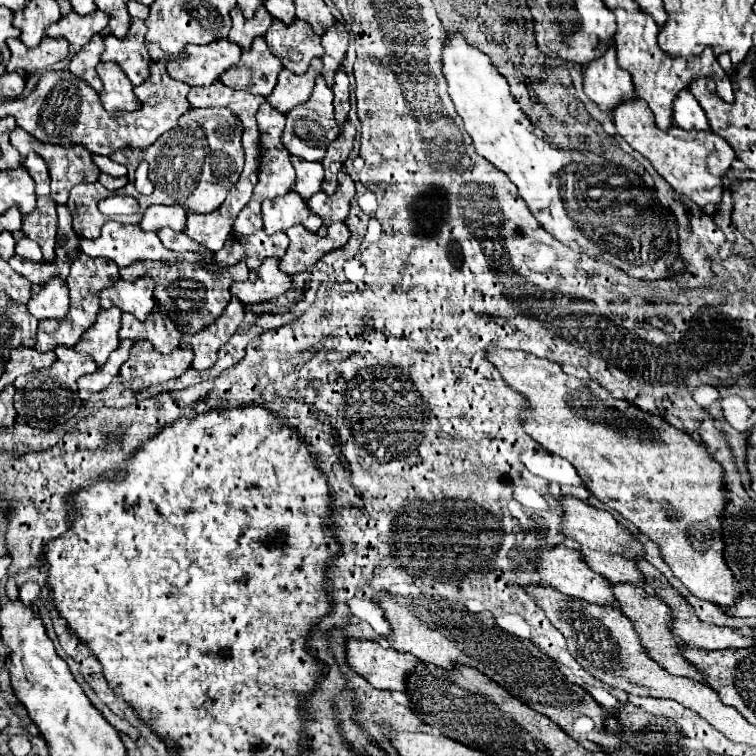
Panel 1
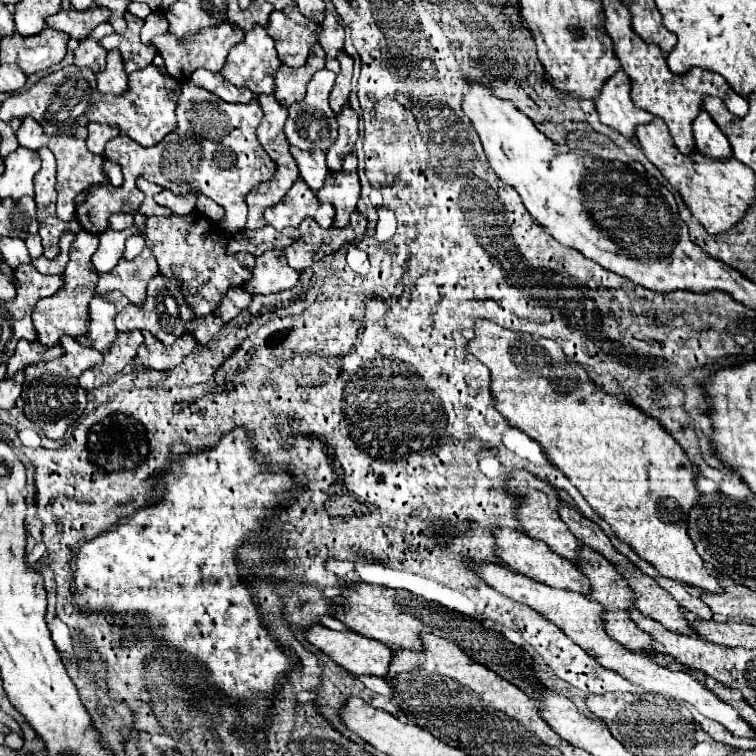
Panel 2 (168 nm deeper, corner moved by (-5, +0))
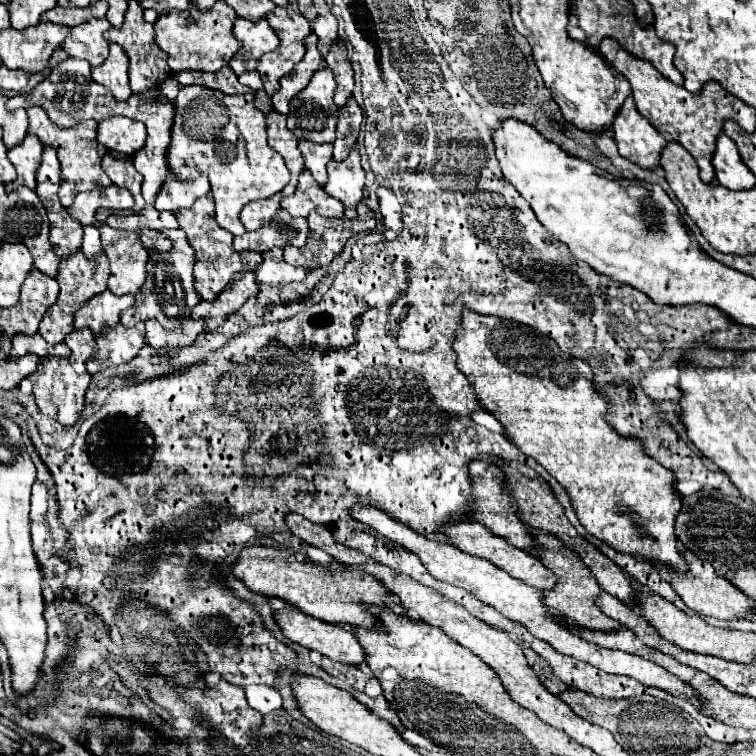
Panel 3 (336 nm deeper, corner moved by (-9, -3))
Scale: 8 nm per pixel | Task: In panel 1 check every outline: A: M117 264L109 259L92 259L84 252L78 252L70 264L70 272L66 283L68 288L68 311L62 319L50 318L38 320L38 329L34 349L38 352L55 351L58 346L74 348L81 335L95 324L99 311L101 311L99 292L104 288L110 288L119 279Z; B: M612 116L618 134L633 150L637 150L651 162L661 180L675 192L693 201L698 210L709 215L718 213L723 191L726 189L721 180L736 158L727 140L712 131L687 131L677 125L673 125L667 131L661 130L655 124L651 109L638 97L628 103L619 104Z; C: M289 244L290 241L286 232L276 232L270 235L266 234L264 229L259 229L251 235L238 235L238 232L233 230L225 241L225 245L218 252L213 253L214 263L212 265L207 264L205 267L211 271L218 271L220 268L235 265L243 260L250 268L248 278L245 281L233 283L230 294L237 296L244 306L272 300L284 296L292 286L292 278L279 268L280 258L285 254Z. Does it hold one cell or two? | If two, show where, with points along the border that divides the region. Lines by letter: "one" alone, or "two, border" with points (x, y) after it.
A: one
B: one
C: two, border (279, 259), (269, 256), (256, 268), (250, 269)

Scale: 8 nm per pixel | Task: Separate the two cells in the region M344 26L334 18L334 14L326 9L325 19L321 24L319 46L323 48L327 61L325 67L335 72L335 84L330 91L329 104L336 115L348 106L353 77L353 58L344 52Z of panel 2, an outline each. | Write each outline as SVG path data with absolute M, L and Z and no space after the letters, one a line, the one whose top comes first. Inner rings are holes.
M326 9L324 22L321 24L319 46L323 48L327 58L325 67L328 71L335 72L336 75L340 72L337 57L344 48L344 35L344 26L334 18L334 14L330 10Z
M342 49L338 54L337 60L340 64L340 72L336 75L335 84L329 96L330 108L336 115L340 114L340 111L343 111L343 108L349 105L350 80L353 77L353 58Z

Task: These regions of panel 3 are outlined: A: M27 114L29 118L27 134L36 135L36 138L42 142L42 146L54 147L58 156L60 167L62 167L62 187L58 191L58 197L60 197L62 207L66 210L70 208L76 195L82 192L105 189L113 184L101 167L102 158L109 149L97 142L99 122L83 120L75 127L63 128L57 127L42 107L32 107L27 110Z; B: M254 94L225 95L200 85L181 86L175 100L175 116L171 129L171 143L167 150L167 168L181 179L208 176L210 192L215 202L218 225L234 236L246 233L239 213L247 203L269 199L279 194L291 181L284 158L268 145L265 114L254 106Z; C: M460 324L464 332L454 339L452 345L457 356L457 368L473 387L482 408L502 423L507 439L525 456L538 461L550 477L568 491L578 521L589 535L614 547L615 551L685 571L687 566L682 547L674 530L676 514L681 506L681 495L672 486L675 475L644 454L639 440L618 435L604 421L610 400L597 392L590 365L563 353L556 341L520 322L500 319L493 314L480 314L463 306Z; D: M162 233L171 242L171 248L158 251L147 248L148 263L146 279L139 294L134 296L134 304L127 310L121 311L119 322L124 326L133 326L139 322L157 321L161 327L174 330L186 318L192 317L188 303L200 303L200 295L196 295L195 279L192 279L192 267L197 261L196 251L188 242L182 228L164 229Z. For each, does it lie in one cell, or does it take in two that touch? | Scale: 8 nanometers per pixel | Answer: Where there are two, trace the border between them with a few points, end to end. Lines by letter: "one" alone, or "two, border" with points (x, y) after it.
A: one
B: one
C: one
D: one

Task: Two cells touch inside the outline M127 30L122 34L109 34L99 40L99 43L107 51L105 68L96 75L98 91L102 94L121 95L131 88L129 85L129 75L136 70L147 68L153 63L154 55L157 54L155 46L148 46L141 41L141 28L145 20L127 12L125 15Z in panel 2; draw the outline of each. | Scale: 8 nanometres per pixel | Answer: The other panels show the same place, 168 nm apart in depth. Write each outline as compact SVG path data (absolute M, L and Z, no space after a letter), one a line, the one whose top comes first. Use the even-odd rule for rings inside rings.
M127 12L125 15L127 30L122 34L109 34L99 40L106 51L117 49L123 59L126 74L132 74L136 70L147 68L153 63L154 55L157 54L155 46L148 46L141 41L141 28L145 20Z
M107 51L105 68L96 75L98 91L102 94L121 95L131 88L129 74L124 69L120 51Z

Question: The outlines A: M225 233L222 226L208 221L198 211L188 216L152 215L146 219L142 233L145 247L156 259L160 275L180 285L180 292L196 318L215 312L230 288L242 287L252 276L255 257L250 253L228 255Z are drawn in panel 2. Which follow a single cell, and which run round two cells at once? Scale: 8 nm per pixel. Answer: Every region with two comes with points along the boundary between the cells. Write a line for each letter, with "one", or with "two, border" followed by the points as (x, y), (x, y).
A: one

